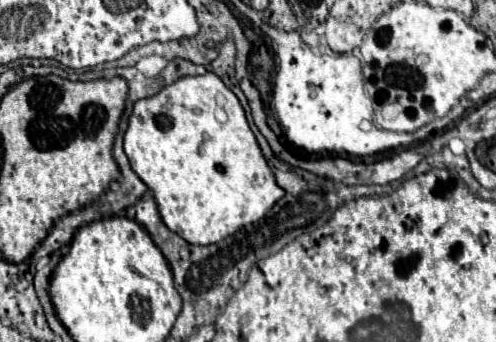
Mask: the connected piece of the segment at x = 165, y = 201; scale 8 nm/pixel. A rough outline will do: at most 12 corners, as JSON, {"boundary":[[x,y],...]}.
{"boundary":[[214,72],[124,134],[164,224],[208,246],[284,196]]}

